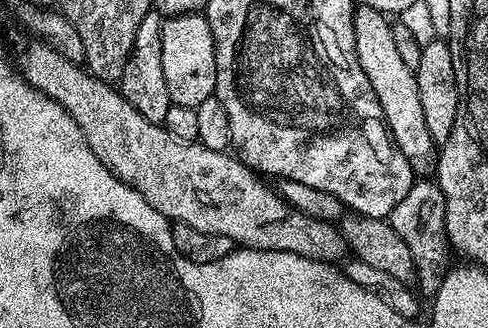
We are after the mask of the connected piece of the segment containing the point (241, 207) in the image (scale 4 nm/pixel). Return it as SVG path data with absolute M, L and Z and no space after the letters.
M41 40L33 44L26 54L30 85L55 98L76 120L98 159L171 223L183 222L196 228L196 232L228 236L228 240L247 250L292 252L331 264L347 257L346 237L335 223L295 210L277 189L269 190L241 158L225 150L204 148L199 141L185 142L172 136L165 125L144 120L128 104L121 89L100 80L85 65L60 56Z

